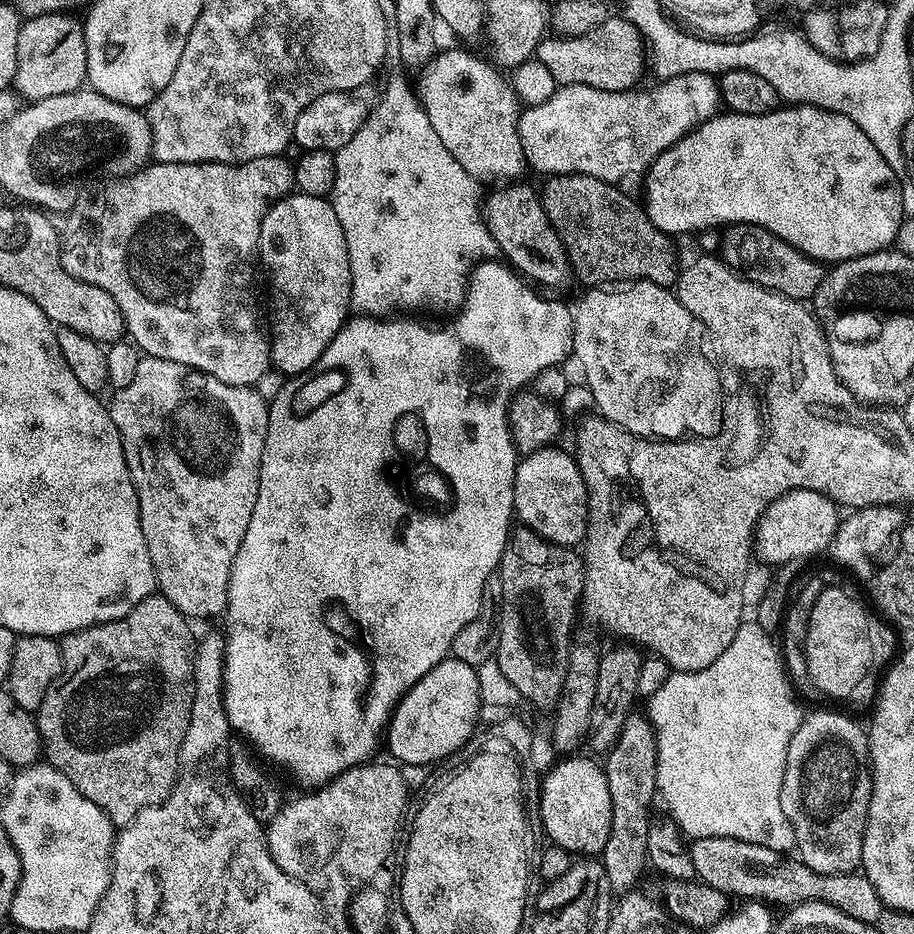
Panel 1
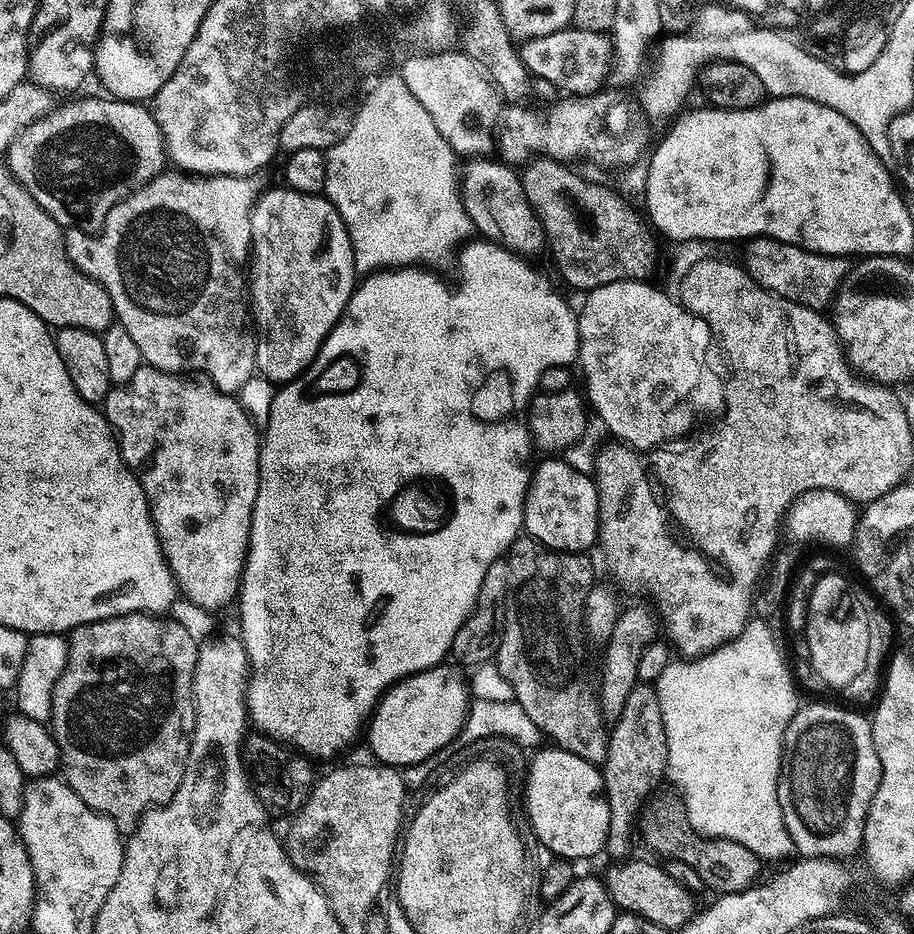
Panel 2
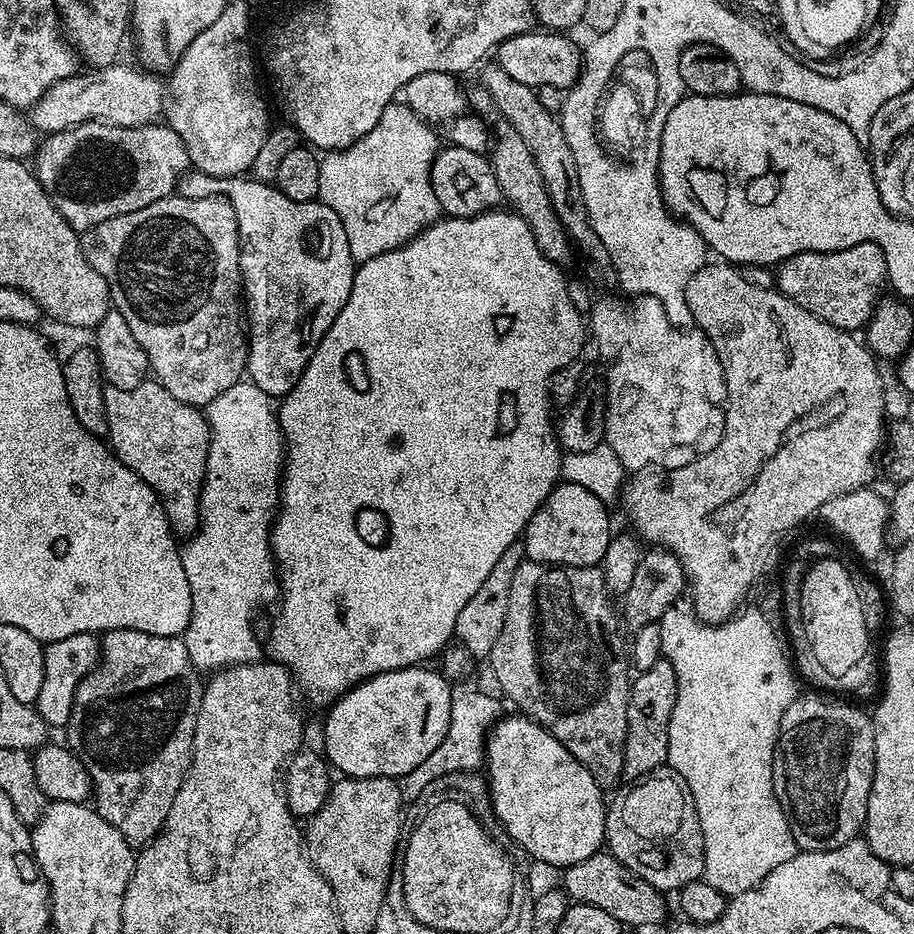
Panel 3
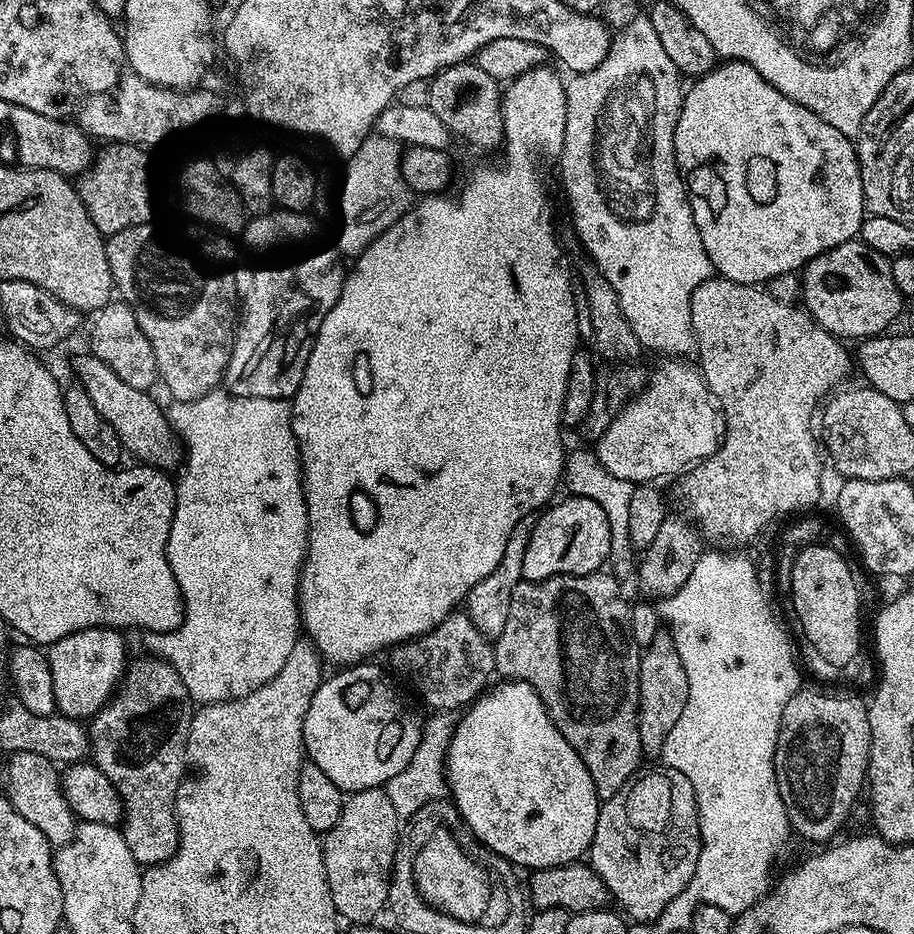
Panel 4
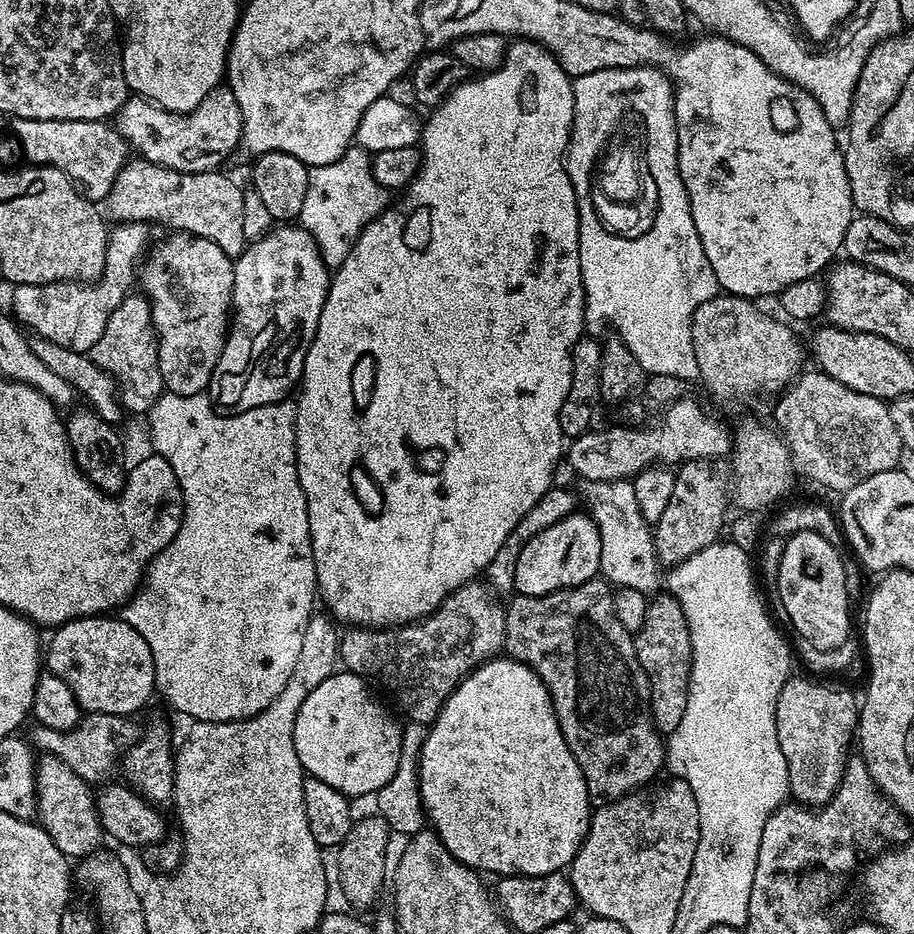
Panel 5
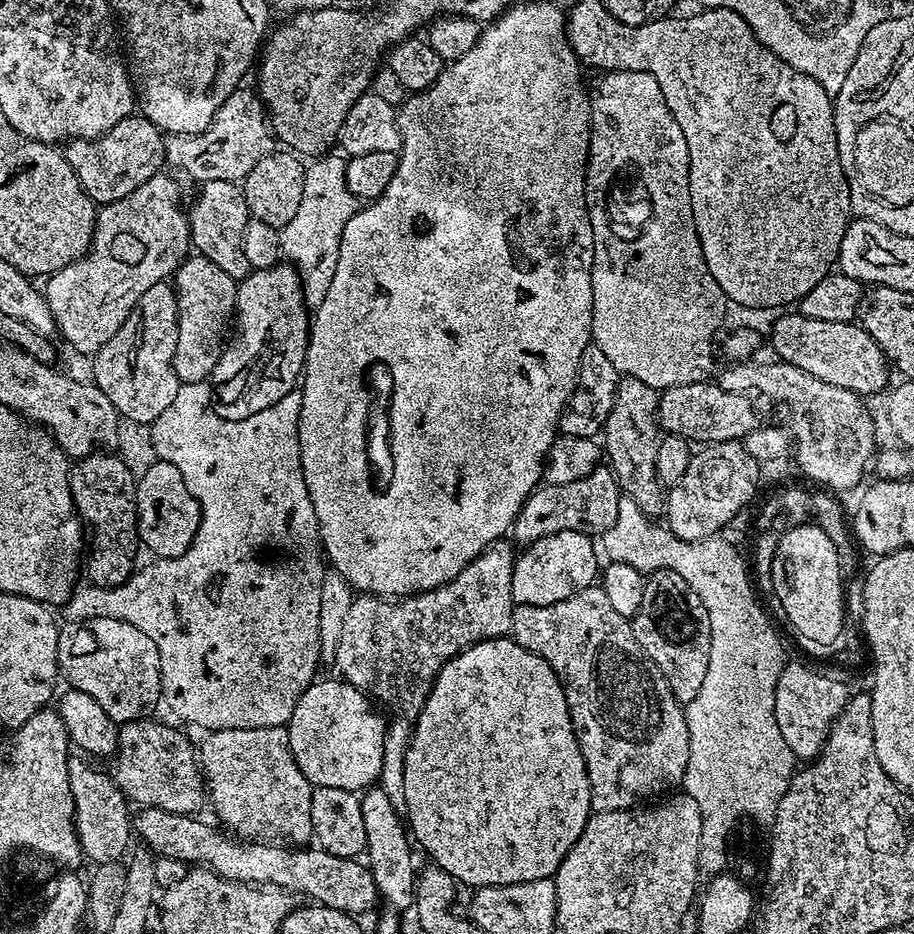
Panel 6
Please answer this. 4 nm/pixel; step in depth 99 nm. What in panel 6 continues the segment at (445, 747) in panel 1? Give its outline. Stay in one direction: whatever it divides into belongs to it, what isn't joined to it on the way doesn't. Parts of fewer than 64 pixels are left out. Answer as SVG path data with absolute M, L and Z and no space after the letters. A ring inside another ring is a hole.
M343 678L335 679L317 679L298 698L294 706L294 714L286 725L290 750L294 754L294 762L298 762L298 770L306 774L306 778L313 786L318 788L338 786L338 790L350 790L360 794L373 787L380 779L386 720L375 712L377 709L369 697L359 692L354 685L346 683Z

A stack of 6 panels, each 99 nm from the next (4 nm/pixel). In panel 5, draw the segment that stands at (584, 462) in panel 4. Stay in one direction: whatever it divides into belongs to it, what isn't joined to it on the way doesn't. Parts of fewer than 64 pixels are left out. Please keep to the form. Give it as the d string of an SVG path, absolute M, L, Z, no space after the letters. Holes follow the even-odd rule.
M586 480L583 481L582 487L585 498L592 500L590 515L602 534L600 572L603 579L620 588L633 588L645 594L655 593L656 568L658 569L656 542L650 523L639 509L633 481Z

